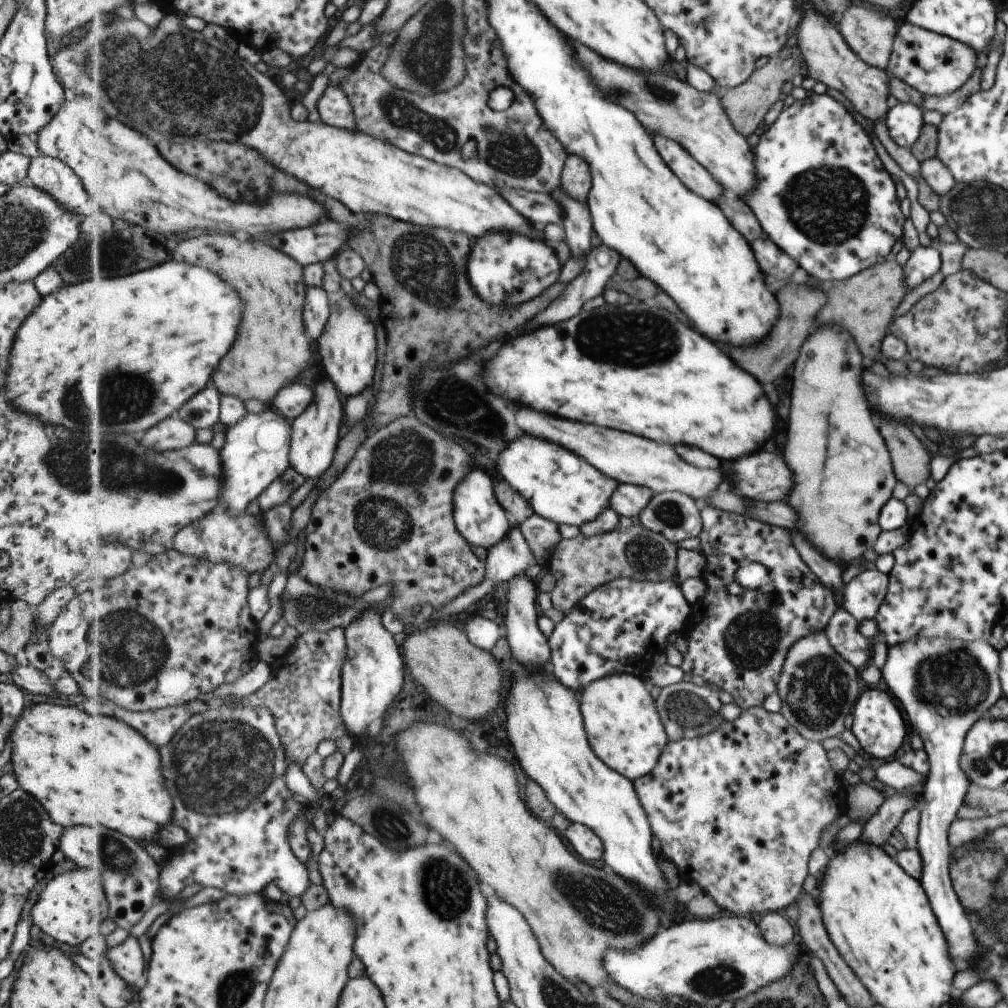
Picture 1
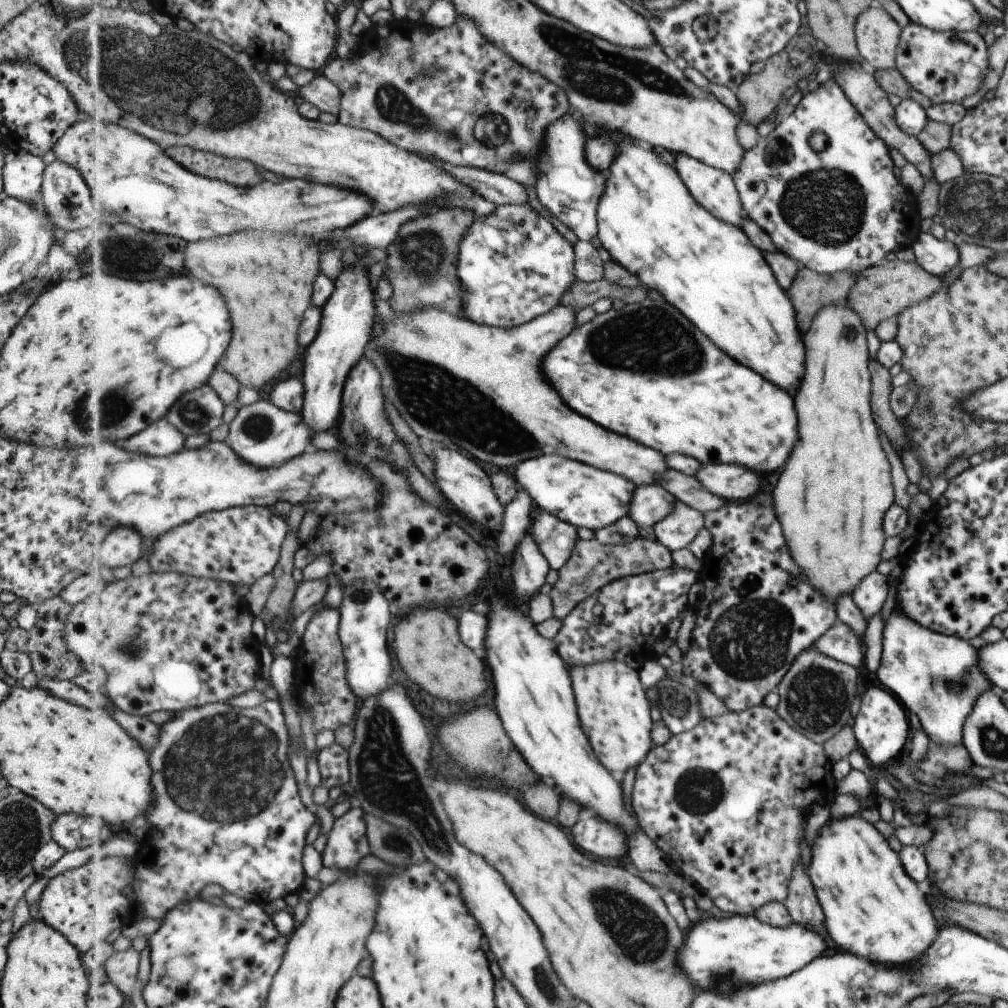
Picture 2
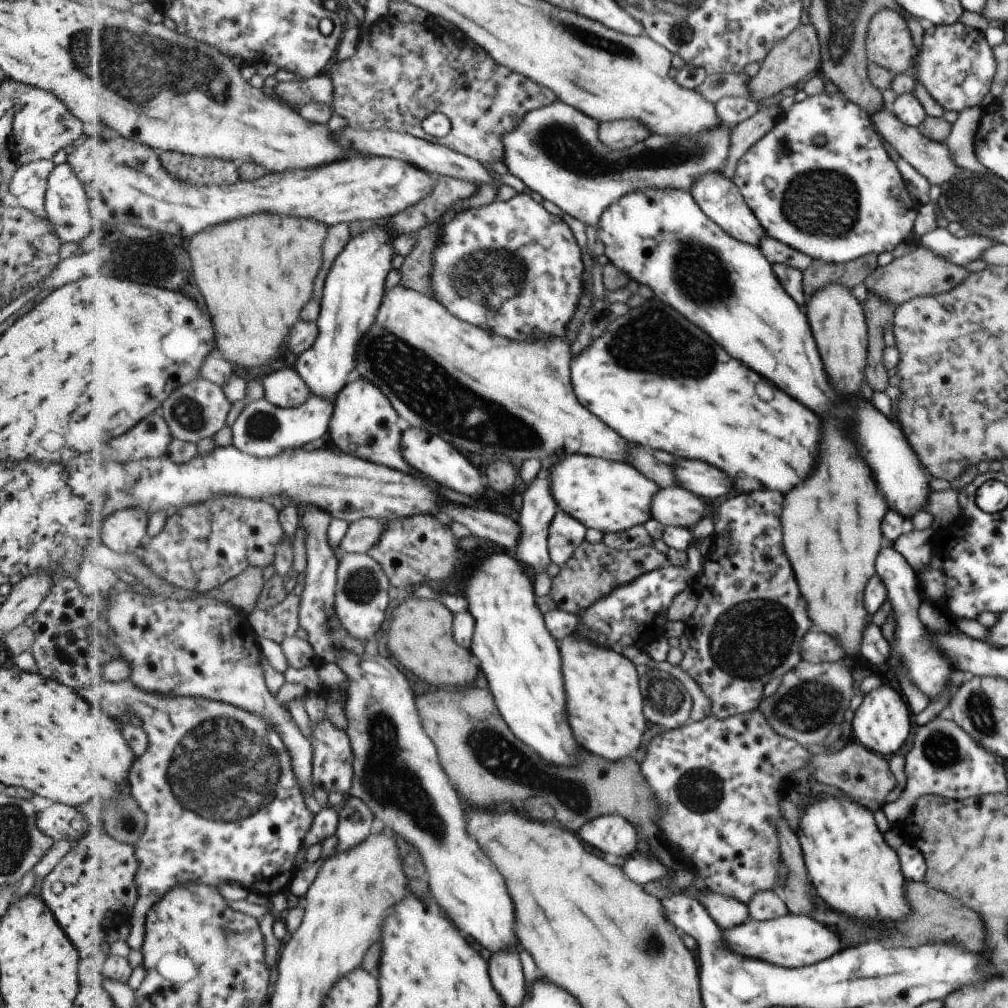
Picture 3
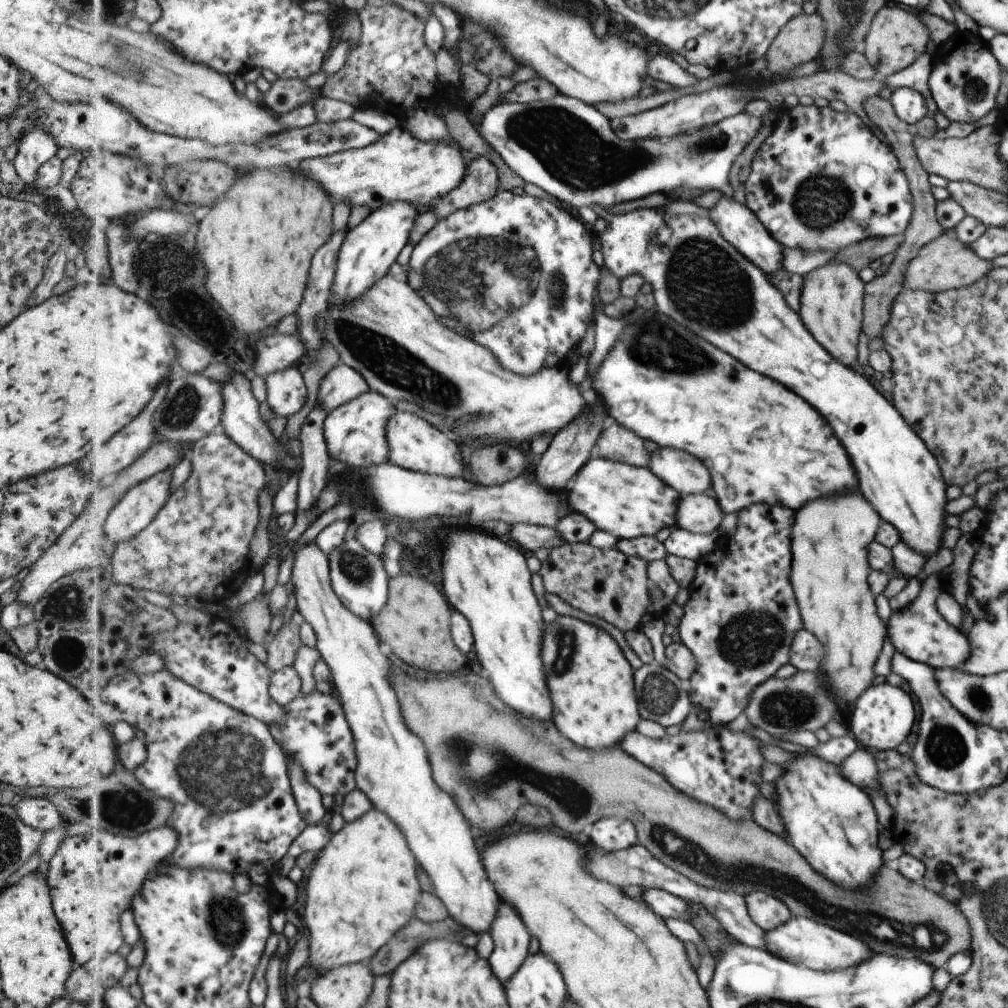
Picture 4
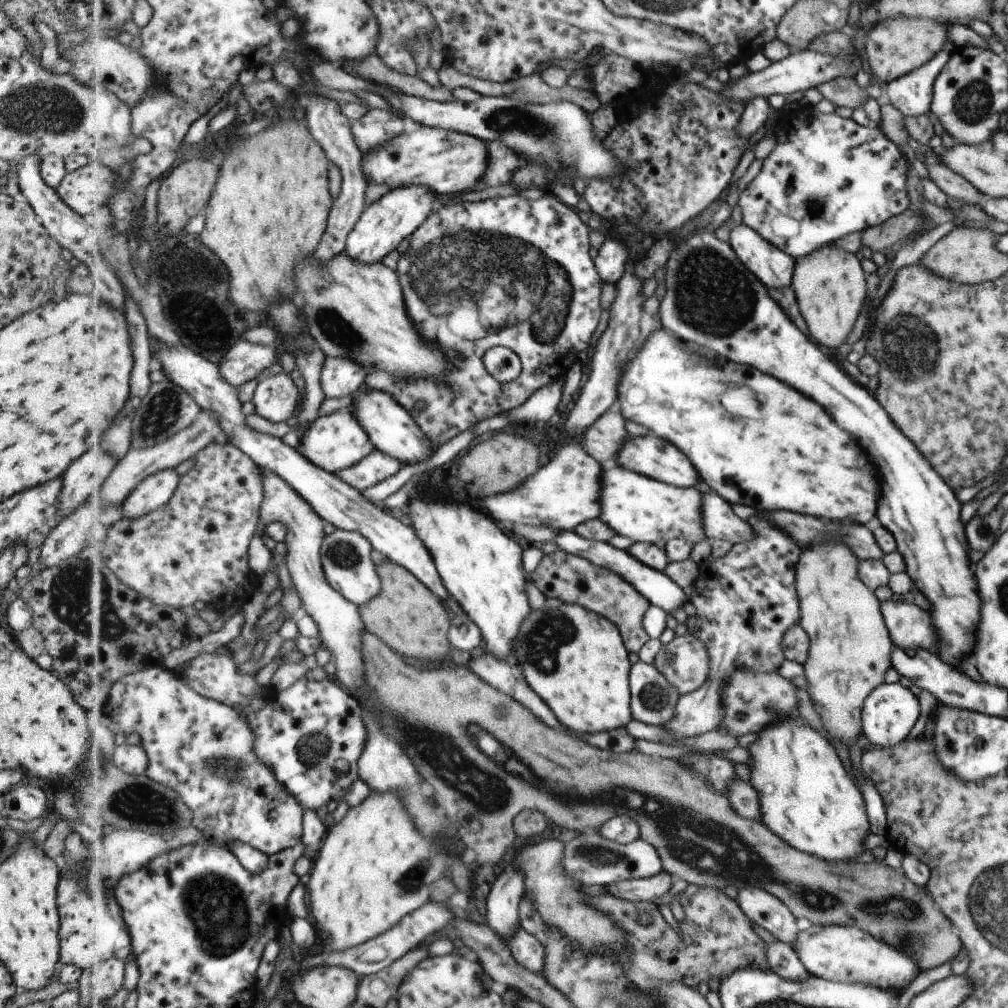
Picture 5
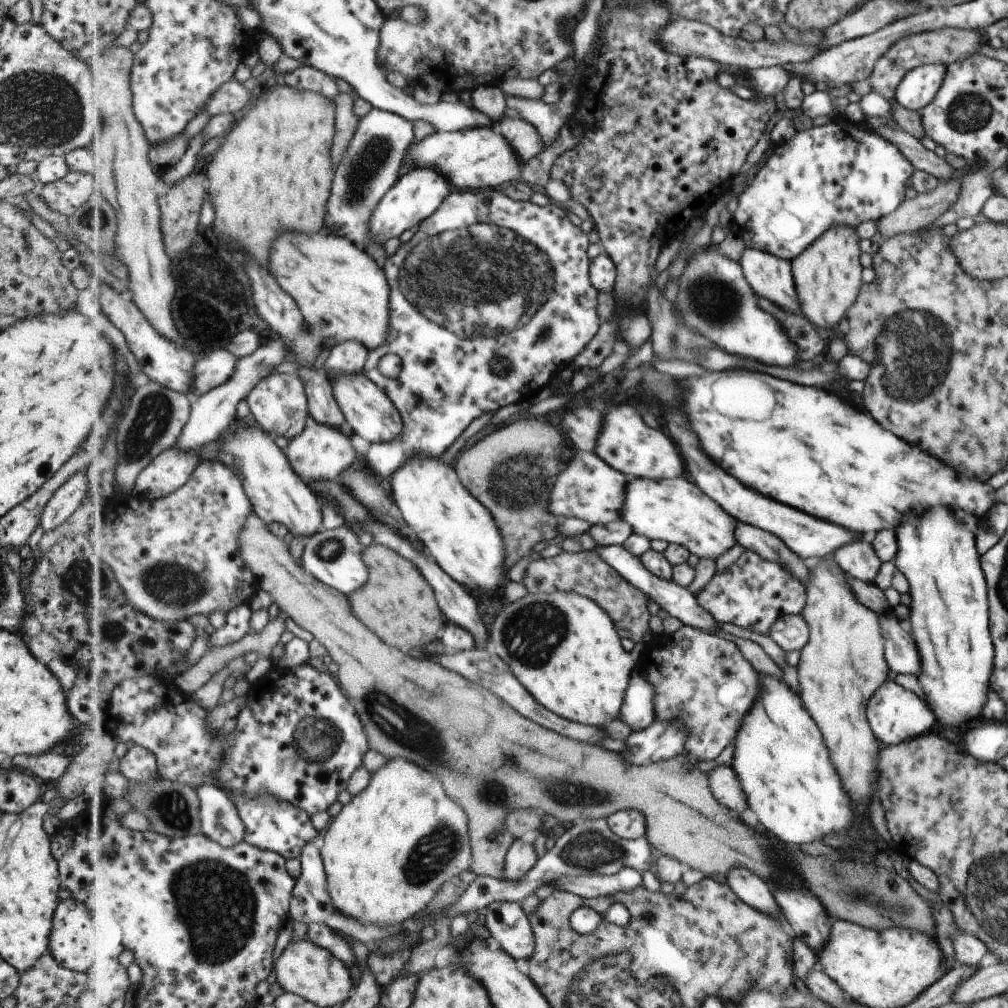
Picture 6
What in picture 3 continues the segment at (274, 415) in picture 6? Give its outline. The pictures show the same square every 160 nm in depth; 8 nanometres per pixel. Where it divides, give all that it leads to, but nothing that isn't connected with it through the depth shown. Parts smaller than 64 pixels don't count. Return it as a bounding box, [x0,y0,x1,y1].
[260,368,312,409]

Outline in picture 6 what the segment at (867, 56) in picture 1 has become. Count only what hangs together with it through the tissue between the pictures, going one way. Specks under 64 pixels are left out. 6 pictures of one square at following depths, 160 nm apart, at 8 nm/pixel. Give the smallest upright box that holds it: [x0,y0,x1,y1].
[870,27,986,101]

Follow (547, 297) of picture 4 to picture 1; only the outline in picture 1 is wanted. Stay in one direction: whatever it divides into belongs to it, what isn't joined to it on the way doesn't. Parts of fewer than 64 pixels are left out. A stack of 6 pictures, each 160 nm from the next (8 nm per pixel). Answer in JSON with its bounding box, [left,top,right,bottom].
[467,231,565,307]

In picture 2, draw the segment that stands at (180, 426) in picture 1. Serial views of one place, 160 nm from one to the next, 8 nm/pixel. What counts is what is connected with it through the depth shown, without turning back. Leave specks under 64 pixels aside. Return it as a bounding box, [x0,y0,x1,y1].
[118,417,187,457]

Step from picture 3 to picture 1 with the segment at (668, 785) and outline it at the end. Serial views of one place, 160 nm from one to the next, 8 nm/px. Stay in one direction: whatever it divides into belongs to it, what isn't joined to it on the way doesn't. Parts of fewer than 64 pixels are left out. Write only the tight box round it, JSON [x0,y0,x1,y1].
[634,705,842,915]

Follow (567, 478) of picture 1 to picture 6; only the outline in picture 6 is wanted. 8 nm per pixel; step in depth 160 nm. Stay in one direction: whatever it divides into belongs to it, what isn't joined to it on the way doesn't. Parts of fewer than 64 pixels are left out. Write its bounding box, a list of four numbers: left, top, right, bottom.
[621,475,738,559]

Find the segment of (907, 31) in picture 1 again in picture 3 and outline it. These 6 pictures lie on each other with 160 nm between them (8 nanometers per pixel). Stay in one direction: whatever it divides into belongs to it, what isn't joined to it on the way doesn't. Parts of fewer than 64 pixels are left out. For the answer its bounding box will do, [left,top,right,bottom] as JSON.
[911,23,995,113]

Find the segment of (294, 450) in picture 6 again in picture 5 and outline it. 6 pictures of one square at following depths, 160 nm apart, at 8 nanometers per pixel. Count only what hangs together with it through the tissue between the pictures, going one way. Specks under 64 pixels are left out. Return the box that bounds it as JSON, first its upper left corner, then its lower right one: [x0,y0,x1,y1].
[299,409,376,473]

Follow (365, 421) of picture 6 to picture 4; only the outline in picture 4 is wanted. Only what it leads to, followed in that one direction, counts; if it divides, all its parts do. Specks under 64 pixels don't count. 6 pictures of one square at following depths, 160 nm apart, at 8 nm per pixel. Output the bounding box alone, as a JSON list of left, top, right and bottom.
[387,411,463,477]

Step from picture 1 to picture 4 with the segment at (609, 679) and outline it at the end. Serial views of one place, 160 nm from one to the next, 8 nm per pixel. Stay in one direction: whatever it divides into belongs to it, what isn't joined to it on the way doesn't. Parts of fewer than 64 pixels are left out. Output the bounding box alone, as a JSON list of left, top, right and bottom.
[543,615,642,749]

